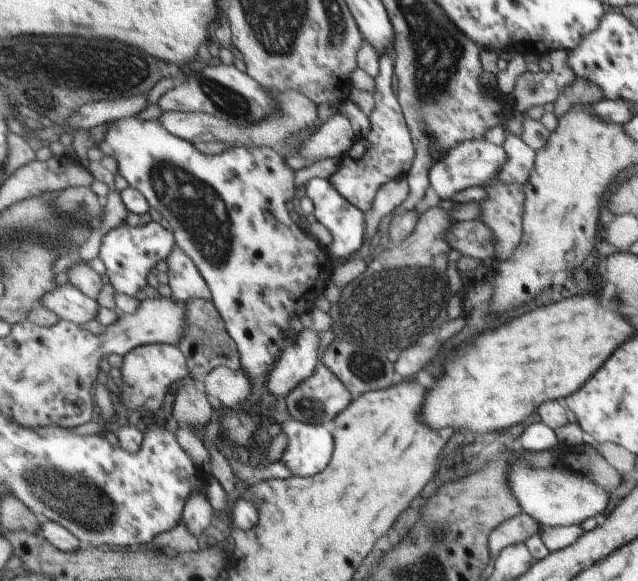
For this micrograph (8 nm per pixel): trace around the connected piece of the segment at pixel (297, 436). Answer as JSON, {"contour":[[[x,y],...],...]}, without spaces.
{"contour":[[[297,420],[280,424],[288,436],[288,445],[280,458],[296,477],[311,477],[322,473],[331,462],[335,441],[323,425],[311,425]]]}

